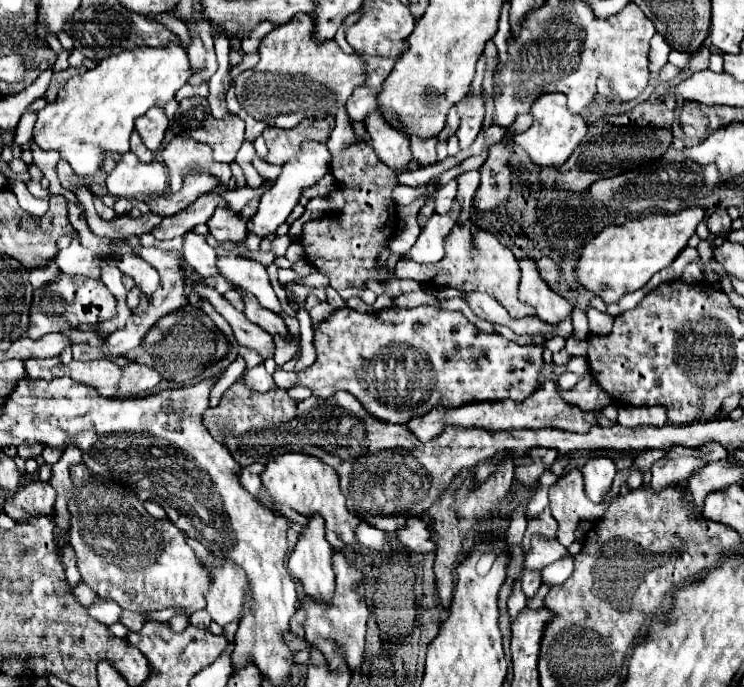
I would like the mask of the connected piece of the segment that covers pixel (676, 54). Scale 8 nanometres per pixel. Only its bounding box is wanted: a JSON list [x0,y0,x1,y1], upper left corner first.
[668,49,692,69]

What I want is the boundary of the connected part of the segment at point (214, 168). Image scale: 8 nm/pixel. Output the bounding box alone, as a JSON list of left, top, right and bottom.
[161,136,235,192]

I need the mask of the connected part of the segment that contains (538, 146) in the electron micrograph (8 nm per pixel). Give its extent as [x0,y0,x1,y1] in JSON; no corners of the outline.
[513,94,587,166]

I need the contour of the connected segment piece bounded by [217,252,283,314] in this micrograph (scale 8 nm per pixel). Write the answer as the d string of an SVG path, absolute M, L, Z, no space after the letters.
M227 252L225 256L221 256L217 260L217 268L219 268L219 274L233 282L235 286L239 286L241 290L247 290L247 292L253 292L255 298L259 300L259 304L263 304L265 308L273 310L273 312L281 312L281 304L279 304L279 298L269 282L269 276L267 276L267 270L255 262L255 260L249 260L249 258L243 258L243 256L237 256L233 252Z

